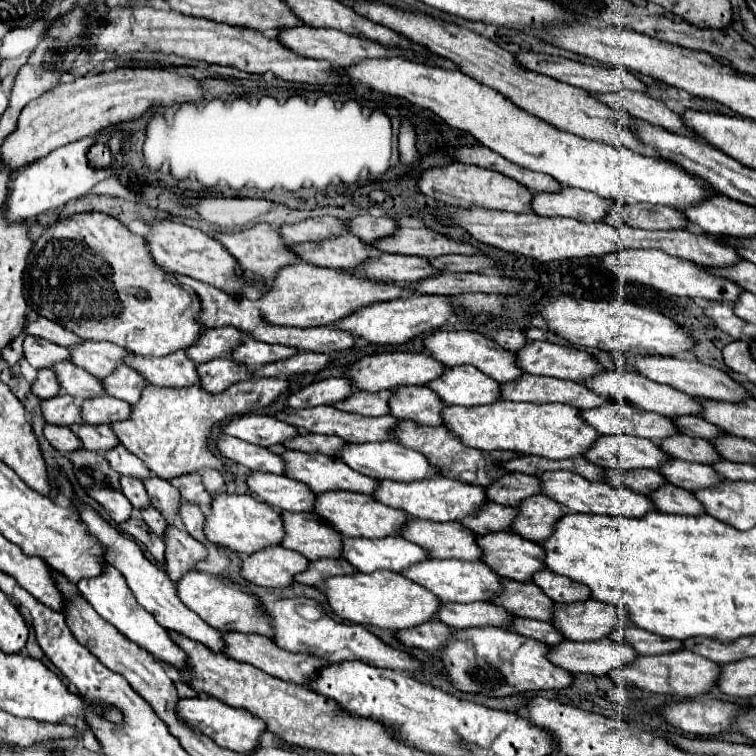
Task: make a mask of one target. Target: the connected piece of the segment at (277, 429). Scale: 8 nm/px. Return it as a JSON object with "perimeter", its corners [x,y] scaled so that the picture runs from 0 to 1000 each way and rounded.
{"perimeter":[[[352,549],[310,552],[307,557],[291,562],[291,570],[296,575],[307,575],[312,581],[347,591],[357,591],[394,575],[394,567],[386,567],[386,562],[378,562],[365,552],[352,552]]]}

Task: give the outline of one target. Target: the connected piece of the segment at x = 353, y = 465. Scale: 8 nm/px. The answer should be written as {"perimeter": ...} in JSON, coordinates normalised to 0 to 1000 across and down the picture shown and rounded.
{"perimeter":[[[503,583],[503,586],[458,586],[450,594],[450,610],[455,610],[463,620],[495,631],[495,634],[521,634],[521,636],[556,636],[563,631],[579,628],[574,618],[563,610],[561,602],[548,594],[537,594],[524,583]]]}

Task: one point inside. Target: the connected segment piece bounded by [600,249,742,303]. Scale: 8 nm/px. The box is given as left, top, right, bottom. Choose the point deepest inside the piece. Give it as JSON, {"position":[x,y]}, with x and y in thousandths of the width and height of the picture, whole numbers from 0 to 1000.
{"position":[858,353]}

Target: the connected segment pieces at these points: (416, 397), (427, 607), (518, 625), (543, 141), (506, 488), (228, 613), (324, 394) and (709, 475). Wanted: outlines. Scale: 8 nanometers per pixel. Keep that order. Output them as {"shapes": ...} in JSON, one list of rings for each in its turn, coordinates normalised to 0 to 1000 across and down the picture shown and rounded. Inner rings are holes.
{"shapes":[[[[529,509],[516,525],[516,549],[526,554],[542,554],[553,562],[585,562],[582,525],[563,512]]],[[[495,755],[487,761],[484,758],[444,761],[444,763],[434,763],[423,774],[423,779],[431,787],[437,806],[447,816],[463,824],[497,827],[516,835],[540,832],[574,819],[574,811],[579,808],[579,800],[582,800],[579,790],[569,790],[563,779],[558,779],[556,774],[548,774],[545,769],[537,769],[537,763],[521,755]]],[[[677,816],[677,821],[672,824],[672,832],[680,835],[680,837],[685,837],[685,840],[717,848],[722,853],[738,853],[738,848],[746,848],[746,843],[733,832],[733,827],[722,824],[722,821]]],[[[479,81],[479,86],[466,86],[458,97],[463,97],[463,102],[468,102],[476,112],[532,128],[558,144],[571,147],[595,168],[622,176],[640,194],[661,202],[672,213],[701,226],[725,229],[749,247],[765,247],[815,266],[839,263],[860,271],[881,271],[899,282],[950,258],[937,239],[907,229],[886,213],[862,210],[828,194],[780,187],[741,173],[690,147],[677,134],[664,128],[664,123],[632,110],[611,94],[569,91],[566,86],[548,86],[548,81]]],[[[669,626],[653,639],[643,644],[643,660],[683,671],[685,663],[712,652],[712,634],[706,628],[688,628],[688,626]]],[[[251,755],[241,761],[230,771],[230,776],[233,776],[238,795],[249,806],[254,806],[265,819],[270,819],[278,829],[288,835],[317,835],[317,837],[352,840],[352,832],[357,832],[357,821],[352,821],[352,816],[341,816],[341,792],[302,774],[302,769],[288,761]]],[[[426,501],[418,507],[410,507],[392,520],[381,525],[381,538],[402,541],[402,538],[418,538],[418,536],[439,536],[444,530],[458,528],[466,520],[466,509],[460,501]]],[[[884,607],[878,615],[873,615],[870,626],[884,639],[910,647],[910,649],[923,649],[923,647],[939,644],[955,636],[944,623],[939,623],[939,615],[910,612],[902,607]]]]}

